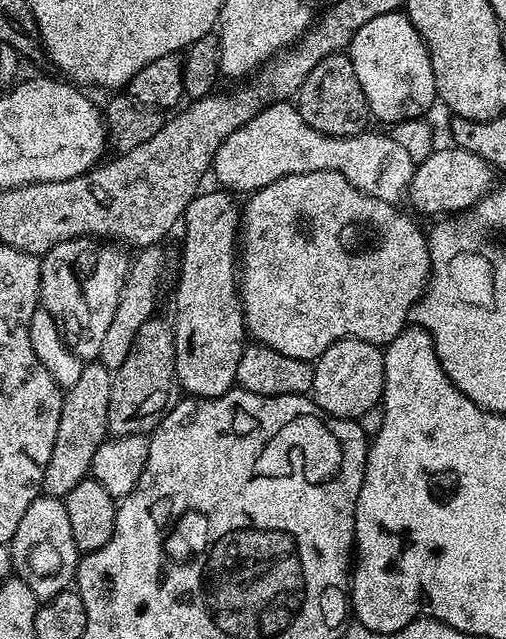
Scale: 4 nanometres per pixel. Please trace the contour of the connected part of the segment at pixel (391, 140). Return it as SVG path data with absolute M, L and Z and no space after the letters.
M275 101L272 105L266 105L243 127L230 133L224 143L217 148L217 154L213 156L211 166L212 176L217 176L218 186L229 191L256 191L283 179L287 175L303 175L311 171L335 171L341 173L352 185L373 198L384 201L398 202L398 197L408 194L409 185L413 179L415 162L407 153L407 147L397 142L396 136L385 133L372 133L366 131L356 133L353 137L332 137L319 131L315 131L303 119L303 115L296 104L289 101Z

